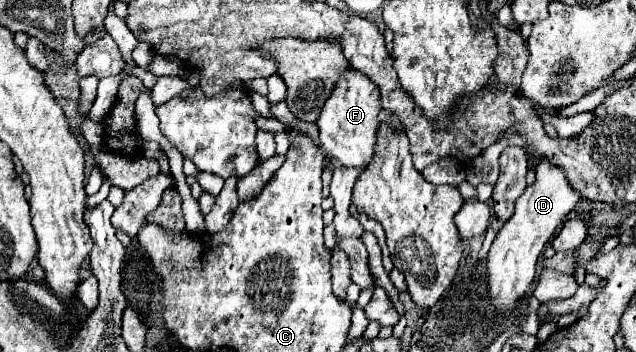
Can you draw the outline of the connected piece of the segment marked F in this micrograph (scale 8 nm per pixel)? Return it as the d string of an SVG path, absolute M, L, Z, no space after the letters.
M347 70L343 78L337 82L335 92L325 102L321 116L317 120L321 148L341 166L365 168L375 158L375 144L379 132L379 112L381 112L381 96L379 88L365 76L355 70Z

